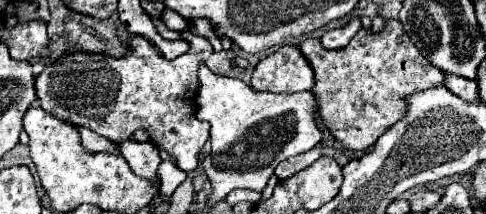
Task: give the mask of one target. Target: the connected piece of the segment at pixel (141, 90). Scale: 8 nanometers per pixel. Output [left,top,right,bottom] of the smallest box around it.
[43,37,209,173]

